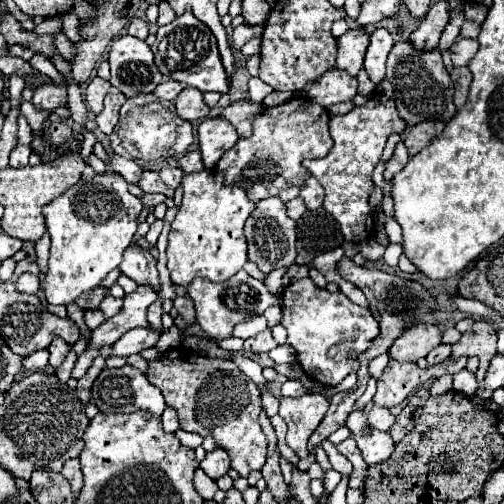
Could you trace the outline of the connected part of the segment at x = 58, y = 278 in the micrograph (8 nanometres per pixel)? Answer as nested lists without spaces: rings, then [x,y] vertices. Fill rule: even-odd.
[[[110,170],[92,180],[80,180],[42,208],[52,242],[48,274],[42,282],[48,304],[66,306],[74,302],[82,292],[96,288],[110,270],[118,268],[122,252],[136,234],[142,208],[142,200],[130,194],[126,180]]]

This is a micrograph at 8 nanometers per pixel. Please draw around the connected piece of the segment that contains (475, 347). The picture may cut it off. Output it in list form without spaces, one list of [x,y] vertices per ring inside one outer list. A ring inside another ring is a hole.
[[[488,326],[488,334],[476,334],[474,330],[468,330],[462,334],[462,338],[452,346],[452,356],[478,356],[479,371],[475,374],[478,387],[481,387],[488,369],[488,362],[492,356],[496,356],[496,332]]]

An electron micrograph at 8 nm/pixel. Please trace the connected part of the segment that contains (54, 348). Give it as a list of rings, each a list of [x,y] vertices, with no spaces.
[[[54,338],[52,344],[48,346],[48,352],[50,352],[50,364],[52,364],[54,368],[58,368],[58,366],[64,362],[68,350],[70,350],[70,346],[68,346],[62,338]]]

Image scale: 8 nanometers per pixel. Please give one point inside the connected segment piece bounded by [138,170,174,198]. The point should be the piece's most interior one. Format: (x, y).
(150, 182)

